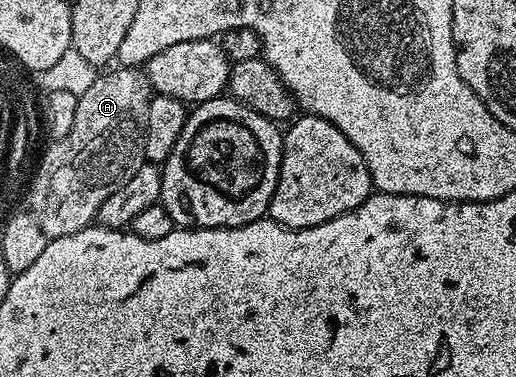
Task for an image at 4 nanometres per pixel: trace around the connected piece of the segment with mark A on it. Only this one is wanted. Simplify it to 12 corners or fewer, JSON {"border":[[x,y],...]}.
{"border":[[116,67],[40,154],[29,212],[75,235],[146,164],[151,90]]}

